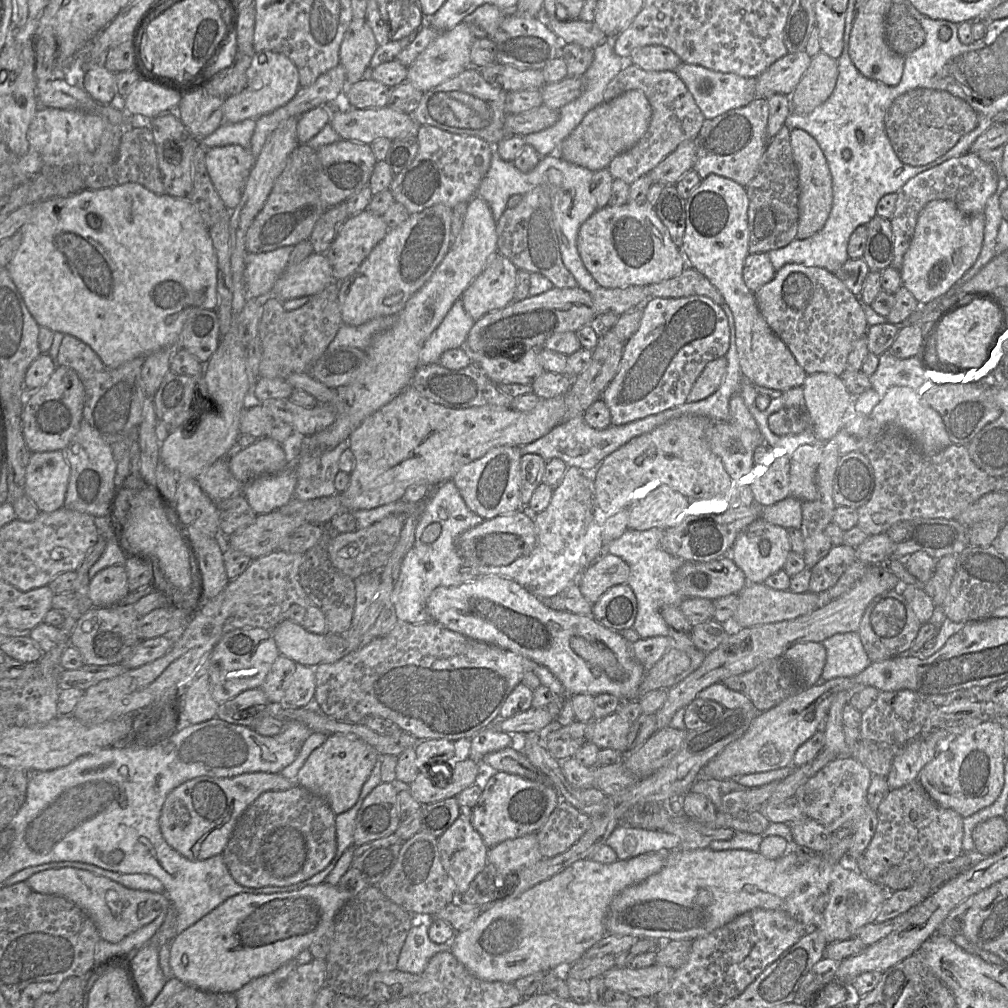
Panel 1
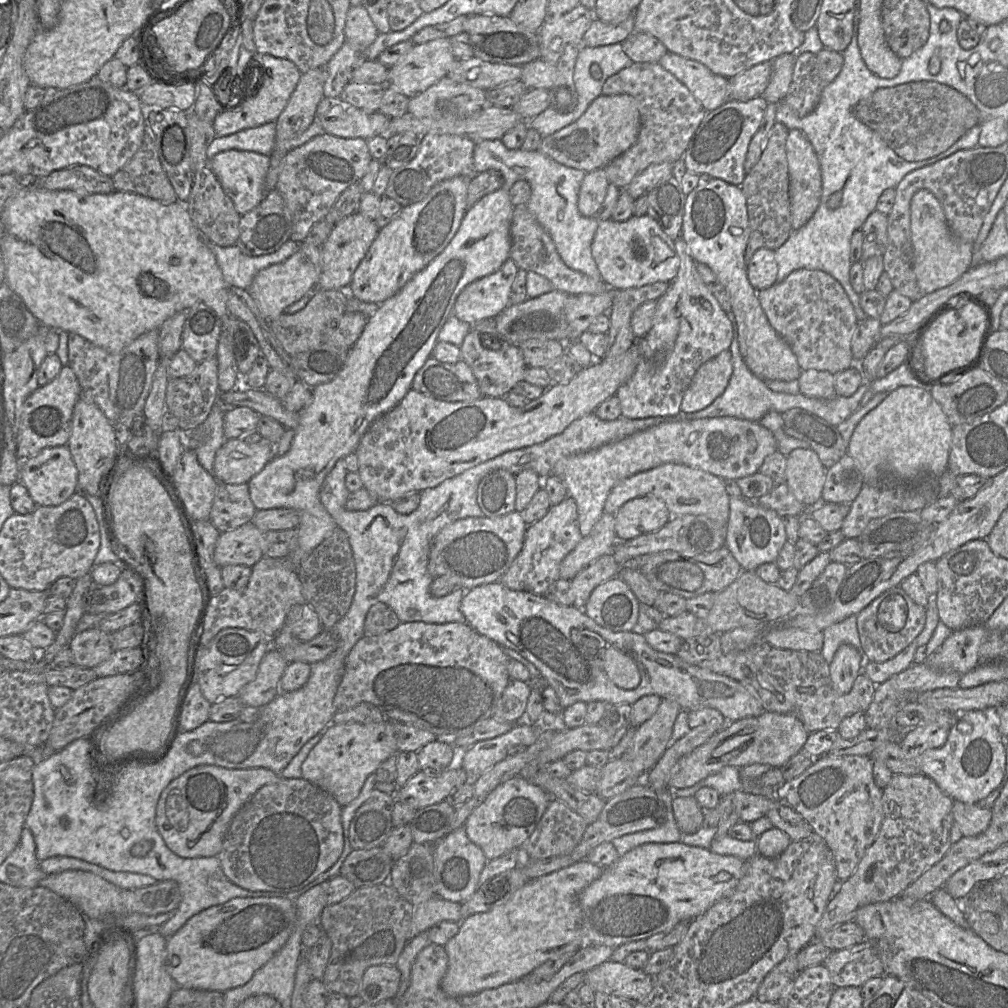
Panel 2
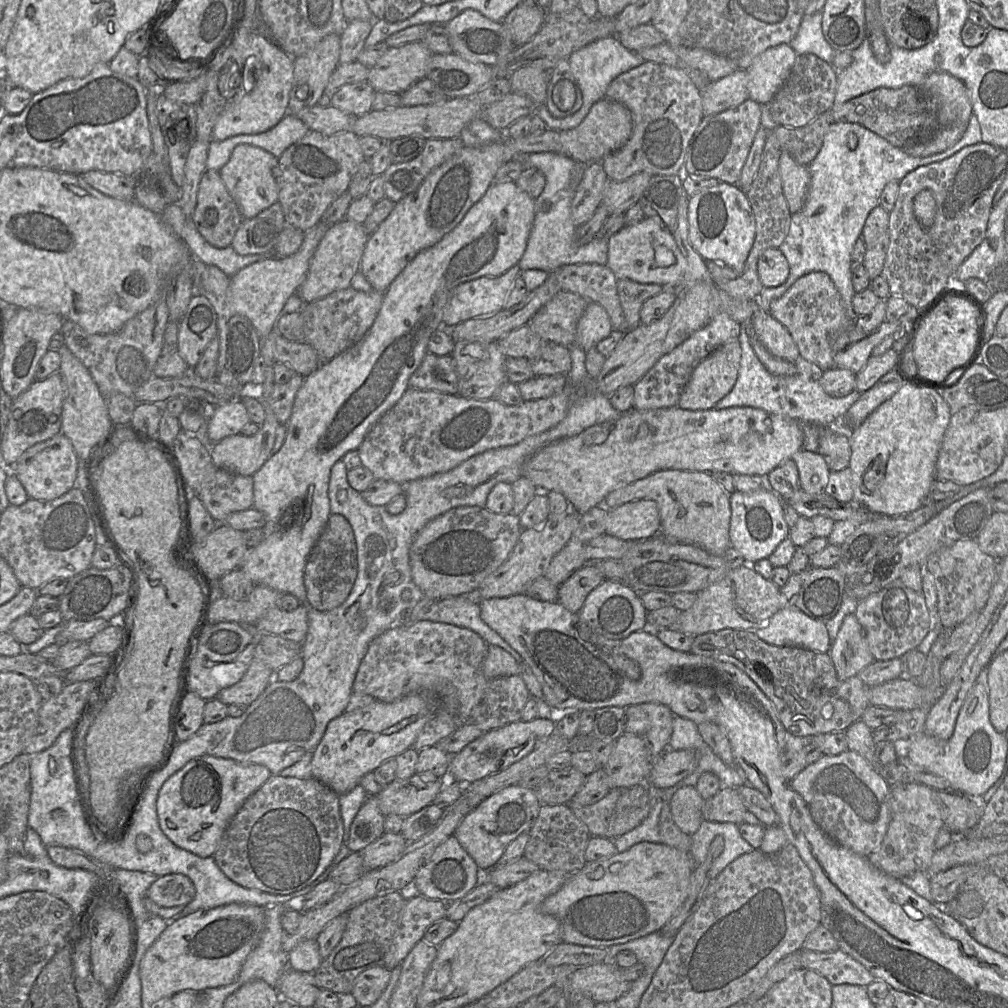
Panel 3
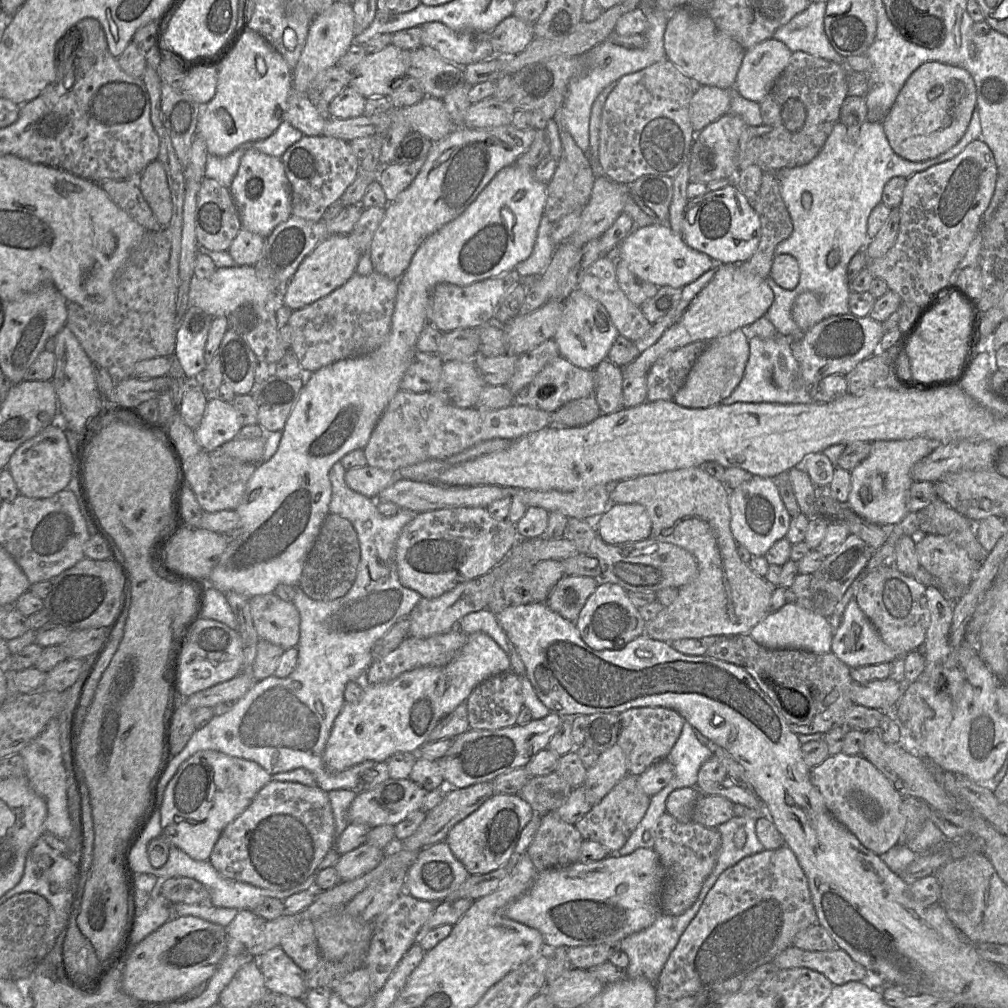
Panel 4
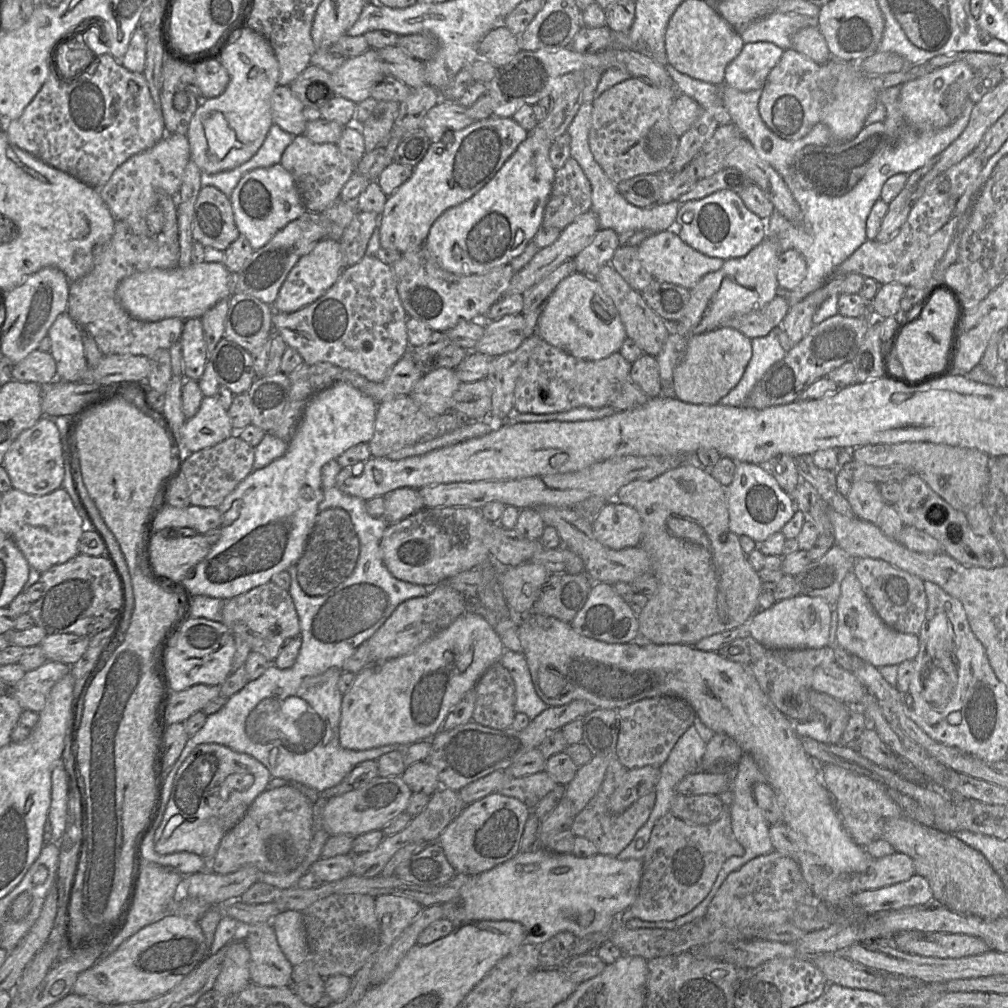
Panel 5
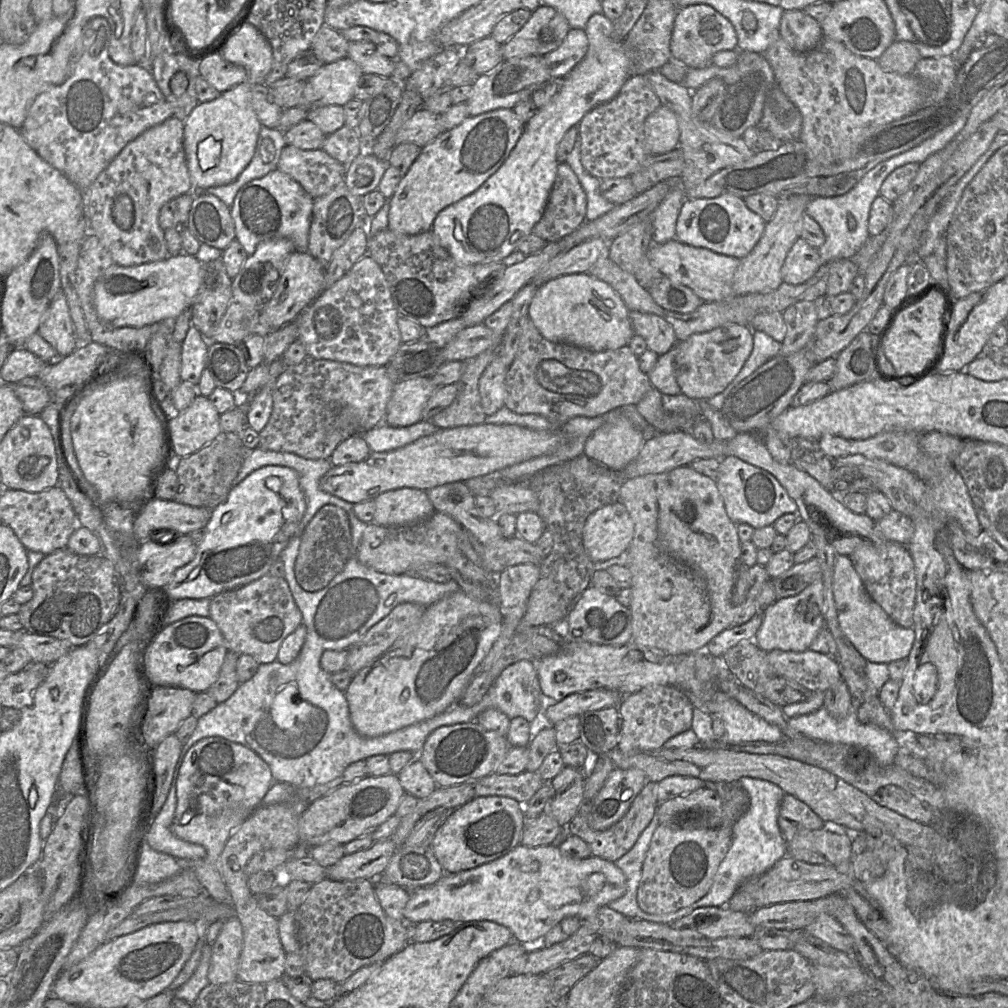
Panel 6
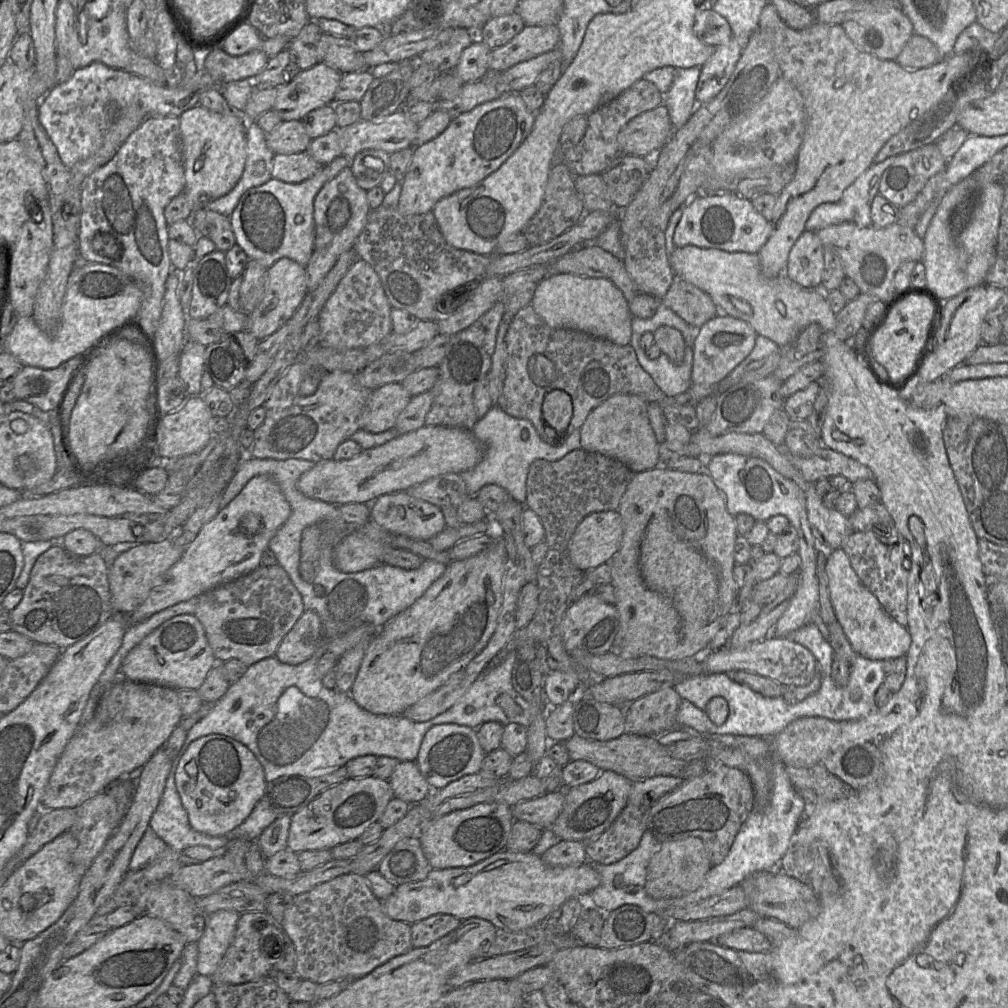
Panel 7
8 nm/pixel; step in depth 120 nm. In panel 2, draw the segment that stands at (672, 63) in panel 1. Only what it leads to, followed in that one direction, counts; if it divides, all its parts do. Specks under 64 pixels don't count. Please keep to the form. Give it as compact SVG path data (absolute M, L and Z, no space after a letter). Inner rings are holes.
M634 33L617 43L622 43L624 52L636 63L658 62L668 52L659 39L648 33Z

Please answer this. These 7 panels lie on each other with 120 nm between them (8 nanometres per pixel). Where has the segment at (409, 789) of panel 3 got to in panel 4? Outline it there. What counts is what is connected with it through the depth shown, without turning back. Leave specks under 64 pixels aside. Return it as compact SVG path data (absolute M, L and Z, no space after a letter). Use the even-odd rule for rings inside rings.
M391 777L369 790L357 793L347 811L350 824L364 824L370 828L379 825L396 825L411 812L419 810L427 790L411 779L392 779Z

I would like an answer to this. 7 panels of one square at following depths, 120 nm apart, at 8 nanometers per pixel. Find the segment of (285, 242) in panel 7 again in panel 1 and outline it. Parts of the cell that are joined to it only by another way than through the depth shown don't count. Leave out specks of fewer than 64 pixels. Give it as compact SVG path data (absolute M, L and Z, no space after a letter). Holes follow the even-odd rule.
M238 144L211 147L205 151L207 172L229 210L238 205L255 160L249 149Z

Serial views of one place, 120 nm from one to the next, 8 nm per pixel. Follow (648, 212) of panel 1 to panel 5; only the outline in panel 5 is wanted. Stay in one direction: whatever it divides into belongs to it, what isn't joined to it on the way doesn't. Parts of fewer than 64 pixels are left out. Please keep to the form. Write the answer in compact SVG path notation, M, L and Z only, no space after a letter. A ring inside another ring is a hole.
M670 230L651 233L638 246L638 257L642 266L656 280L693 288L703 276L719 270L725 260L708 257L686 243Z

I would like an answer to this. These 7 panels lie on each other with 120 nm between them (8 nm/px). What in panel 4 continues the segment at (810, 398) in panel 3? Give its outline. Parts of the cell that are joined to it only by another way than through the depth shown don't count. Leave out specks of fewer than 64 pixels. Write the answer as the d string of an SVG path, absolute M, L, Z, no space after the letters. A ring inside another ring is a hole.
M777 334L771 339L758 337L749 338L749 358L743 377L730 396L720 404L734 403L777 403L777 404L804 404L813 402L810 399L809 387L806 387L800 378L799 363L794 359L790 344L792 337Z

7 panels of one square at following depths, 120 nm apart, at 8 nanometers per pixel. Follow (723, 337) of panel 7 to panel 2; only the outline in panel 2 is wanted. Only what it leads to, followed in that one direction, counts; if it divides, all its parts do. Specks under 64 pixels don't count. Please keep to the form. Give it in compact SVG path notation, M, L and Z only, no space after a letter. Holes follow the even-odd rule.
M729 349L703 363L684 393L681 413L698 412L708 407L724 392L732 372L732 355Z

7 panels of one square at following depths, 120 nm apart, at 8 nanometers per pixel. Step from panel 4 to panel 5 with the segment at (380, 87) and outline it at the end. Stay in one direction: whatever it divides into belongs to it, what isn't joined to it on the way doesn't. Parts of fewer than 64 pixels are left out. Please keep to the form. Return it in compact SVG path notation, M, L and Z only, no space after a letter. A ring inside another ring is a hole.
M369 48L356 57L347 58L331 73L334 94L358 104L371 97L373 85L384 76L377 50Z

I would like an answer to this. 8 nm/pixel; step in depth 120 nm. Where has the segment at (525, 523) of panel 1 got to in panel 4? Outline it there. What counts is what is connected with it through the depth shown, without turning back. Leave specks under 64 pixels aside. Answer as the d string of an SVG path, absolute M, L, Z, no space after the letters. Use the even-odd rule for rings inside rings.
M458 507L420 512L401 530L396 563L403 586L432 599L462 582L478 578L502 562L519 540L515 524L496 519L487 508Z

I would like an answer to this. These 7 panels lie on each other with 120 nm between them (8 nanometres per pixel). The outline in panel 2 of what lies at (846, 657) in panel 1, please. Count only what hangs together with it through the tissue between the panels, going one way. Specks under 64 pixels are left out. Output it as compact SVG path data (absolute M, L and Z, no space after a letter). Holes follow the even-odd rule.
M851 615L824 629L823 646L819 653L828 664L831 663L837 649L843 644L852 645L862 652L856 618L857 615Z

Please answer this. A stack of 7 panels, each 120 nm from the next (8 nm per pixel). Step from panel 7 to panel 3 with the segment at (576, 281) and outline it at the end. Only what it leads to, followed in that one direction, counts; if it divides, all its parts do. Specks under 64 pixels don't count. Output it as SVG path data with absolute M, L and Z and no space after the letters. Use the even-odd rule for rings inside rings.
M589 302L579 319L575 344L587 352L595 348L599 341L608 337L612 330L606 310L595 302Z

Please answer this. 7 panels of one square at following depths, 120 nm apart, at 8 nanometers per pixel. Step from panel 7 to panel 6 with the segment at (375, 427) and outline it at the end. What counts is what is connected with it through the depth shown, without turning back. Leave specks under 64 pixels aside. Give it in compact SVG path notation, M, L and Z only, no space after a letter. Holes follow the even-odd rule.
M430 377L395 383L383 424L398 428L422 421L422 411L437 388Z

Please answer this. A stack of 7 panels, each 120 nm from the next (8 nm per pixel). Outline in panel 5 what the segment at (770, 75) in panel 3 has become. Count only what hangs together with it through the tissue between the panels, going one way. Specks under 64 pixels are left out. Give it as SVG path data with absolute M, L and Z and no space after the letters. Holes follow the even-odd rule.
M771 42L746 43L725 69L725 84L740 91L763 89L784 50Z

